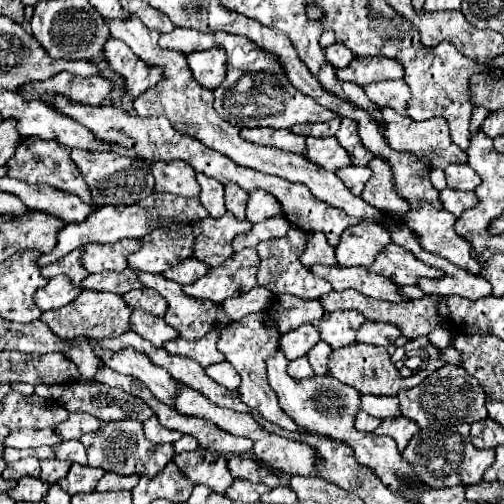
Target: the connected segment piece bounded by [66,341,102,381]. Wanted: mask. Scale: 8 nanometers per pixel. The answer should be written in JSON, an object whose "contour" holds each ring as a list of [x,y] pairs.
{"contour":[[[70,341],[74,347],[72,347],[72,353],[66,353],[68,359],[72,363],[76,363],[78,371],[80,371],[80,377],[84,381],[94,381],[94,375],[96,371],[102,367],[102,361],[100,357],[96,357],[96,353],[92,351],[92,345],[90,341]]]}

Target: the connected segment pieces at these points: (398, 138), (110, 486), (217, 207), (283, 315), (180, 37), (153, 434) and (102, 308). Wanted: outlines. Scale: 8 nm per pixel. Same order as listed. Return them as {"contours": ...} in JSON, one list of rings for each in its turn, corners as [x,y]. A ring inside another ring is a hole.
{"contours":[[[[378,107],[378,109],[382,113],[382,135],[390,145],[390,149],[408,151],[432,169],[446,169],[450,163],[466,163],[466,151],[462,151],[458,145],[452,143],[448,121],[444,121],[442,117],[428,121],[414,121],[412,117],[400,117],[396,111],[388,107]]],[[[104,473],[104,477],[98,481],[96,491],[122,491],[122,489],[134,489],[140,477],[130,475],[130,477],[122,477],[118,473]]],[[[198,173],[198,183],[202,187],[202,193],[200,193],[200,203],[204,205],[204,209],[210,213],[210,217],[222,217],[226,213],[226,207],[224,207],[224,185],[220,185],[220,181],[212,179],[212,177],[206,177],[202,173]]],[[[278,295],[266,315],[272,321],[276,321],[280,335],[284,335],[304,323],[312,323],[312,321],[330,317],[330,313],[326,313],[322,309],[318,299],[306,301],[306,299],[298,299],[294,295]]],[[[174,29],[172,33],[164,33],[160,35],[160,47],[162,49],[174,49],[174,51],[180,51],[184,55],[196,51],[196,49],[210,49],[214,45],[208,45],[208,47],[202,47],[202,41],[200,41],[200,31],[194,31],[194,29]]],[[[156,415],[150,417],[146,423],[144,423],[144,433],[146,433],[146,439],[156,443],[156,445],[164,445],[164,443],[176,443],[182,435],[178,431],[170,431],[170,429],[164,429]]],[[[84,291],[62,309],[54,309],[48,313],[42,313],[40,321],[44,321],[50,331],[60,339],[104,339],[104,337],[120,337],[128,331],[128,317],[130,309],[124,305],[124,299],[114,293],[98,293],[98,291]]]]}

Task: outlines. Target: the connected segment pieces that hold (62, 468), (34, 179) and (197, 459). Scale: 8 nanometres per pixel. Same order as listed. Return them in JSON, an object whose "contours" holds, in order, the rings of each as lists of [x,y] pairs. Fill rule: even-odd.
{"contours":[[[[60,459],[42,461],[42,475],[40,475],[40,479],[46,481],[46,483],[56,483],[62,477],[66,477],[70,465],[72,465],[70,461],[60,461]]],[[[28,137],[16,149],[16,155],[8,161],[8,177],[26,181],[30,185],[50,185],[50,187],[54,187],[58,191],[72,193],[72,195],[80,197],[88,205],[96,205],[92,201],[92,193],[90,193],[84,177],[80,175],[80,169],[76,167],[76,163],[70,157],[70,151],[60,149],[60,145],[56,145],[56,141],[44,141],[40,137]]],[[[206,449],[174,455],[174,463],[194,485],[208,485],[212,491],[220,495],[224,495],[234,481],[234,477],[228,471],[228,459]]]]}

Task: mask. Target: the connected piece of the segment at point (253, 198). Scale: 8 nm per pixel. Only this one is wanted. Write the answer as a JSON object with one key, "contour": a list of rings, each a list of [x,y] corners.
{"contour":[[[264,191],[250,193],[248,207],[246,207],[246,219],[250,223],[260,223],[260,221],[276,217],[276,215],[282,215],[282,207],[276,201],[276,197],[272,197],[270,193],[264,193]]]}

